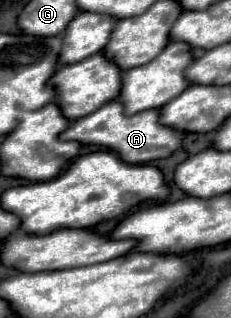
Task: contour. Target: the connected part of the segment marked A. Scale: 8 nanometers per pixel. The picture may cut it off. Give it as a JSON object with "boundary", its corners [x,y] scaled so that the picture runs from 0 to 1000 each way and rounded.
{"boundary":[[[472,318],[420,349],[307,381],[299,399],[255,425],[255,437],[342,443],[359,456],[463,462],[498,475],[541,513],[636,513],[662,500],[732,494],[784,456],[784,412],[697,393],[680,374],[688,374],[688,355],[671,343],[610,349],[558,368],[532,355],[532,330],[515,318]]]}

